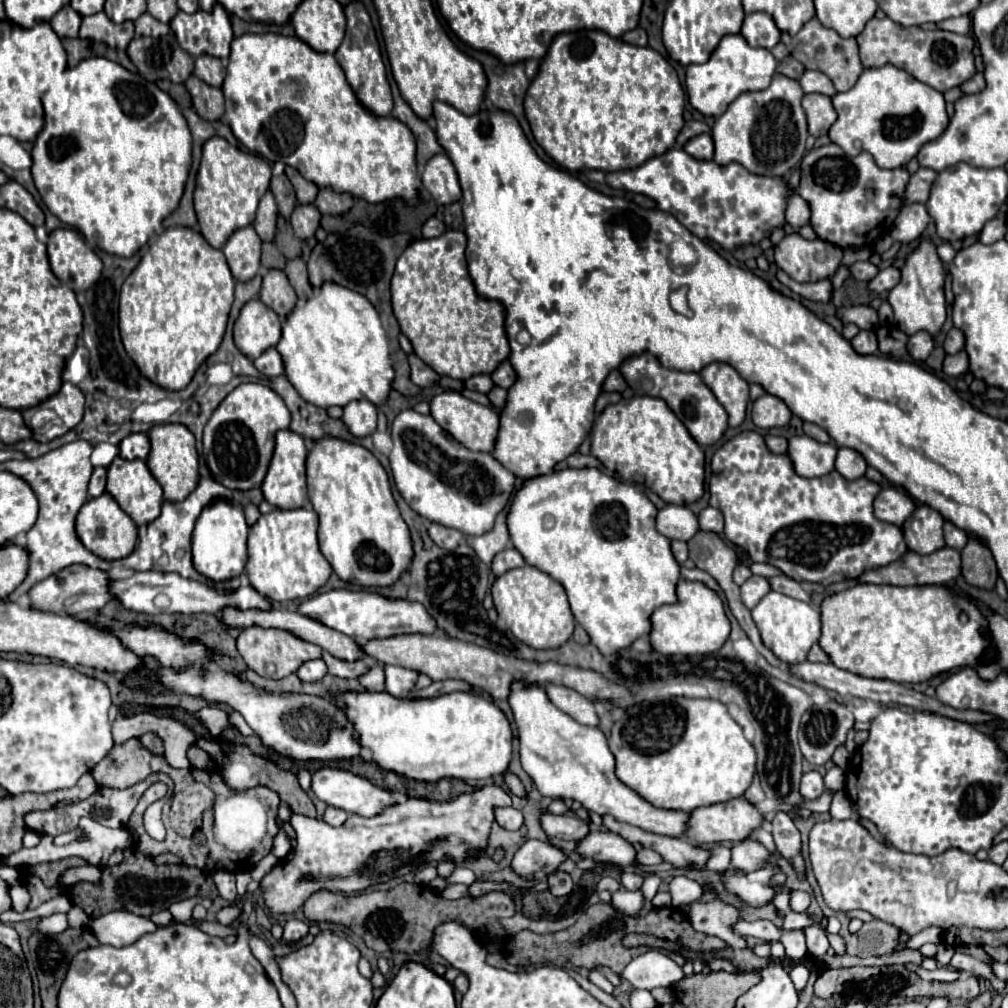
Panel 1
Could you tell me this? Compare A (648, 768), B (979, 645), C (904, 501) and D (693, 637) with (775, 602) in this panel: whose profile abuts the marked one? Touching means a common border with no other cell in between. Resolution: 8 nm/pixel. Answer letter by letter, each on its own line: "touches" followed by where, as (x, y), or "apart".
A: apart
B: touches (820, 626)
C: apart
D: apart

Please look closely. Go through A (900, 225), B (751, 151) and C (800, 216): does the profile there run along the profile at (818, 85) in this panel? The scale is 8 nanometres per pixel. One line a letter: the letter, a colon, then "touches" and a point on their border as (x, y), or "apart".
A: apart
B: touches (801, 86)
C: apart

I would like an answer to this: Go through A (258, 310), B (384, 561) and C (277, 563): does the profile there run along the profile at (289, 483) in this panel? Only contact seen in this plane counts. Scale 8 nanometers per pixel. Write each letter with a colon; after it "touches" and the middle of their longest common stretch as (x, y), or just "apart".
A: apart
B: touches (306, 477)
C: touches (290, 509)

